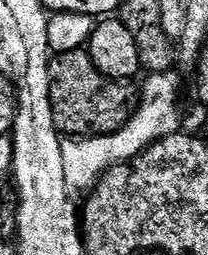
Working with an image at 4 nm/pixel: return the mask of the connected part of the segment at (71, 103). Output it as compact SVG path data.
M81 49L79 51L71 51L70 53L62 53L56 55L55 58L49 62L48 68L50 69L50 109L54 109L54 125L57 131L63 133L68 137L91 137L94 135L113 135L119 127L123 127L128 122L130 114L130 103L128 107L128 91L123 82L115 79L107 79L100 70L94 65L92 58L88 56L87 50Z

